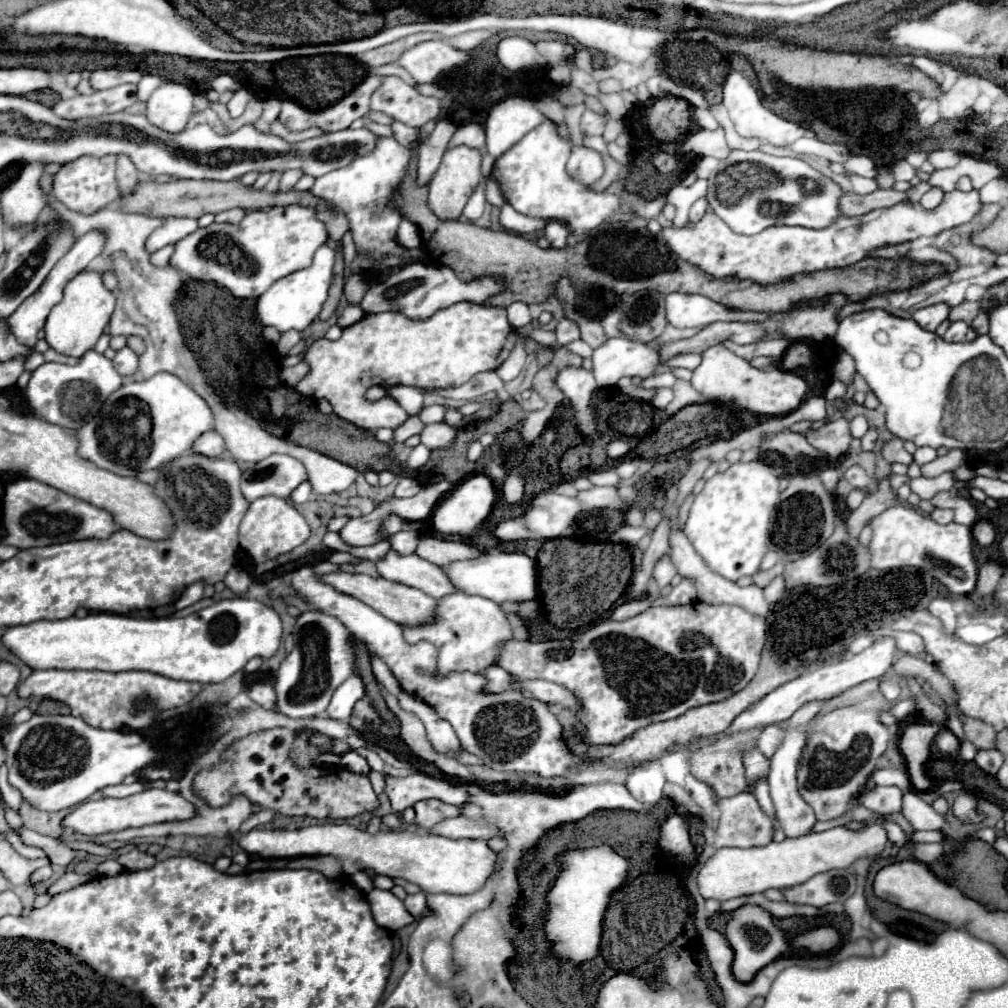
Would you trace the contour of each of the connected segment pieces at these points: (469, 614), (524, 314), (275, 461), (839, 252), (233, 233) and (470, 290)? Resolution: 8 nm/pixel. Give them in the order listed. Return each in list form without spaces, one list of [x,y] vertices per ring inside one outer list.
[[[452,593],[438,599],[438,607],[434,609],[430,623],[418,627],[400,623],[400,627],[408,643],[428,641],[438,649],[438,669],[434,671],[434,677],[444,677],[454,671],[484,673],[490,665],[498,663],[498,655],[502,653],[504,643],[514,639],[508,615],[498,603],[480,595],[462,593]]]
[[[514,302],[506,310],[510,325],[516,329],[525,326],[532,320],[528,305],[522,302]]]
[[[270,455],[242,473],[242,495],[246,501],[274,495],[288,497],[302,481],[306,481],[306,467],[290,455]]]
[[[954,189],[944,195],[944,201],[936,209],[928,213],[904,213],[904,203],[898,203],[888,209],[874,209],[862,217],[840,215],[834,225],[826,229],[772,225],[758,235],[740,235],[734,233],[716,213],[708,211],[692,229],[666,227],[662,237],[680,259],[700,267],[714,277],[734,275],[738,279],[750,279],[760,285],[772,285],[796,273],[854,265],[856,261],[864,259],[868,251],[882,245],[896,245],[918,237],[934,237],[946,229],[970,223],[980,211],[982,201],[976,189],[968,193]]]
[[[302,205],[268,207],[268,209],[248,211],[238,225],[212,223],[210,227],[198,229],[196,233],[180,239],[176,243],[176,251],[170,259],[170,265],[184,271],[190,279],[218,283],[226,287],[234,297],[248,299],[248,297],[260,297],[274,281],[298,269],[308,267],[312,263],[316,249],[324,245],[326,241],[328,241],[328,231],[326,231],[326,225],[316,217],[316,207],[302,207]]]
[[[412,263],[402,269],[392,271],[384,281],[372,285],[364,299],[362,299],[362,309],[364,313],[380,313],[380,311],[394,311],[402,313],[410,319],[428,319],[430,315],[438,313],[440,309],[446,309],[458,301],[470,301],[470,303],[484,303],[490,295],[498,293],[504,287],[500,279],[476,279],[470,283],[460,281],[450,267],[434,267],[434,265],[424,265],[424,263]]]

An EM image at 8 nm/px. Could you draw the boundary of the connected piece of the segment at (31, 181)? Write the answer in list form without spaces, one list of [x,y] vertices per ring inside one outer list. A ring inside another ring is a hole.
[[[30,165],[22,169],[20,177],[4,191],[2,217],[8,227],[28,225],[38,219],[44,207],[44,193],[38,187],[44,165]]]

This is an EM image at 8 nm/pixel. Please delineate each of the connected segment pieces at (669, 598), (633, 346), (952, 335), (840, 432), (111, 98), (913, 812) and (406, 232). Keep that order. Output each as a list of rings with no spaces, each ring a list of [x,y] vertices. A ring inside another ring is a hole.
[[[682,581],[680,585],[676,585],[664,599],[664,605],[686,605],[692,603],[696,599],[696,591],[692,581]]]
[[[614,337],[594,351],[592,365],[598,387],[612,387],[622,377],[656,377],[664,363],[656,345]]]
[[[954,321],[954,323],[948,327],[944,339],[946,339],[946,341],[964,341],[964,339],[966,339],[966,331],[968,331],[968,325],[966,325],[964,321]]]
[[[846,419],[830,421],[830,423],[826,423],[824,427],[820,427],[816,431],[810,429],[806,433],[806,439],[816,449],[820,449],[822,453],[826,453],[830,457],[830,461],[838,461],[842,455],[848,453],[848,445],[852,441],[850,423]]]
[[[126,83],[106,91],[96,91],[92,95],[78,95],[72,99],[58,101],[52,111],[64,119],[96,117],[104,113],[118,113],[136,103],[136,85]]]
[[[904,793],[902,815],[912,823],[912,827],[916,831],[942,831],[944,825],[946,825],[944,815],[936,813],[916,793]]]
[[[402,217],[400,227],[398,227],[398,243],[412,249],[412,247],[420,247],[420,231],[418,225],[414,221],[410,221],[408,217]]]

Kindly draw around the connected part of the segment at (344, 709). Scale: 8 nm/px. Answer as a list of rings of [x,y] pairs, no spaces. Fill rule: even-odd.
[[[352,675],[332,695],[332,701],[328,705],[330,717],[332,719],[346,719],[346,717],[350,717],[354,705],[362,697],[364,697],[364,683],[362,683],[362,679],[358,675]]]

